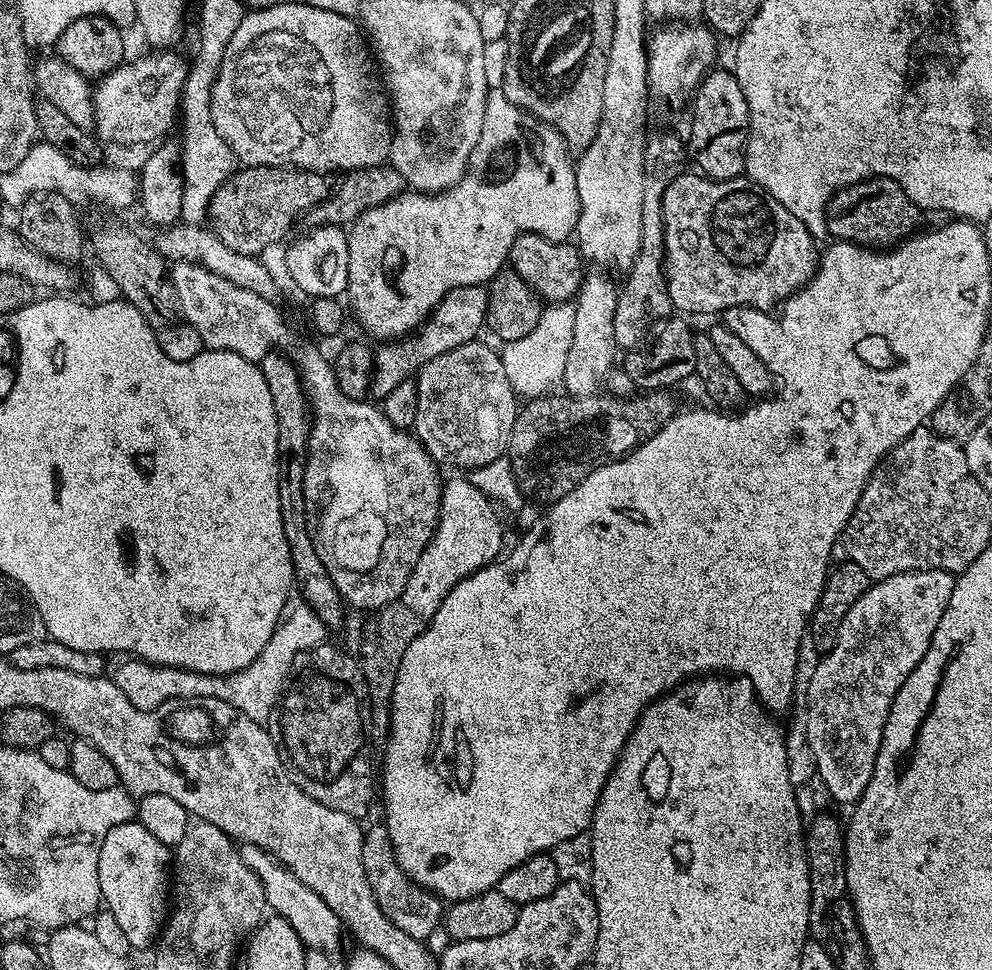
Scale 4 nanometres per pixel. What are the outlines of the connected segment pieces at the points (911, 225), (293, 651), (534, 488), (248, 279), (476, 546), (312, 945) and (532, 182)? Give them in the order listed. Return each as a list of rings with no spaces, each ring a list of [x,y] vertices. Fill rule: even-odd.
[[[885,176],[859,180],[833,194],[826,209],[829,237],[861,246],[895,246],[921,227],[922,209],[894,182]]]
[[[300,602],[300,605],[291,612],[292,609],[277,624],[270,642],[266,642],[266,646],[262,646],[262,654],[258,654],[258,658],[254,658],[254,662],[250,662],[250,666],[246,666],[237,672],[231,672],[229,676],[203,676],[201,672],[189,672],[187,668],[161,668],[155,664],[147,664],[145,660],[128,658],[125,659],[125,664],[117,666],[116,673],[114,673],[118,690],[122,690],[122,694],[126,694],[126,698],[130,698],[130,702],[134,702],[134,706],[138,706],[147,712],[151,708],[162,706],[162,702],[167,700],[218,698],[222,702],[230,702],[230,706],[234,706],[239,712],[246,714],[252,720],[268,722],[268,719],[270,719],[269,721],[271,721],[277,711],[278,701],[281,699],[284,690],[284,681],[290,674],[290,666],[294,662],[294,658],[298,658],[298,654],[302,654],[306,650],[317,648],[319,644],[325,643],[330,636],[329,629],[325,628],[316,611],[307,602]]]
[[[652,390],[647,394],[628,399],[617,398],[611,394],[590,396],[547,394],[538,396],[536,399],[529,399],[524,404],[525,408],[523,405],[516,413],[514,430],[510,434],[506,453],[512,461],[514,478],[517,480],[520,491],[525,497],[536,502],[560,500],[570,490],[577,488],[580,481],[589,476],[594,462],[597,465],[607,464],[617,458],[627,456],[632,449],[639,448],[645,440],[649,440],[667,420],[672,419],[678,411],[678,405],[672,394],[668,390]]]
[[[177,222],[171,226],[164,226],[154,239],[155,248],[160,255],[169,261],[188,260],[192,264],[201,264],[207,272],[218,274],[220,278],[226,278],[228,282],[234,282],[236,286],[242,286],[254,294],[267,298],[275,297],[276,280],[268,273],[268,268],[263,264],[263,259],[238,254],[238,250],[230,250],[212,233],[211,227],[187,222]]]
[[[456,474],[449,482],[447,479],[446,484],[447,488],[441,495],[437,532],[422,552],[422,557],[418,558],[417,565],[406,580],[400,599],[406,607],[425,620],[432,618],[441,605],[442,598],[462,578],[476,573],[501,555],[504,540],[504,530],[492,499],[471,485],[466,476],[460,474]]]
[[[245,844],[240,848],[240,857],[247,864],[247,868],[255,873],[263,884],[265,905],[275,914],[289,921],[295,933],[311,951],[324,951],[329,954],[338,952],[340,936],[344,934],[341,920],[326,902],[322,901],[320,895],[311,890],[304,882],[294,877],[284,864],[278,863],[272,855],[262,851],[260,847],[253,844]]]
[[[489,91],[480,141],[470,154],[464,176],[456,184],[431,194],[401,191],[399,196],[366,209],[352,221],[347,229],[347,307],[370,335],[377,336],[377,341],[407,337],[424,323],[450,290],[475,284],[484,286],[494,279],[508,264],[510,246],[519,236],[533,232],[564,242],[575,233],[579,216],[574,160],[560,131],[514,106],[503,91]]]

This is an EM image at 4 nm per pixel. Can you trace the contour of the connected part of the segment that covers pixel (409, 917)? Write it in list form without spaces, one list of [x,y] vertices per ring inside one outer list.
[[[382,822],[367,825],[362,838],[362,870],[366,870],[366,882],[370,882],[370,890],[386,918],[394,922],[406,934],[427,941],[435,928],[441,927],[442,917],[446,911],[445,901],[428,892],[420,884],[415,884],[398,866],[398,858],[394,854],[394,846],[390,842],[388,827]]]

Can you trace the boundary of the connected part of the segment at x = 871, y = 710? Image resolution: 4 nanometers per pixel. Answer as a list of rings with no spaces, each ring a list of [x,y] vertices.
[[[942,570],[899,572],[869,583],[862,598],[850,606],[850,614],[842,618],[838,642],[834,642],[830,651],[823,653],[821,660],[824,661],[813,670],[808,680],[808,713],[804,716],[804,732],[808,735],[808,748],[812,751],[816,772],[825,790],[838,803],[855,805],[862,790],[866,790],[878,758],[890,706],[902,682],[906,682],[914,666],[922,662],[955,585],[956,576]]]

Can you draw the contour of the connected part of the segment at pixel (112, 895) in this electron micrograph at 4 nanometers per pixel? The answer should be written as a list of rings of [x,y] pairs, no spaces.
[[[138,822],[114,826],[98,854],[98,882],[103,907],[114,914],[133,950],[151,949],[170,915],[170,849]]]

